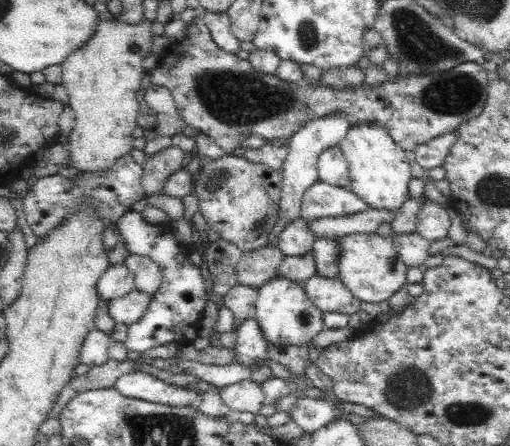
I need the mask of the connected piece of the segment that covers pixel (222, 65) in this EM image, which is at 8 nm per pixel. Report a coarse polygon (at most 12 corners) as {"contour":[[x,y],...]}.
{"contour":[[203,17],[144,85],[226,154],[317,117],[378,123],[412,155],[483,113],[465,62],[337,89],[256,71]]}

